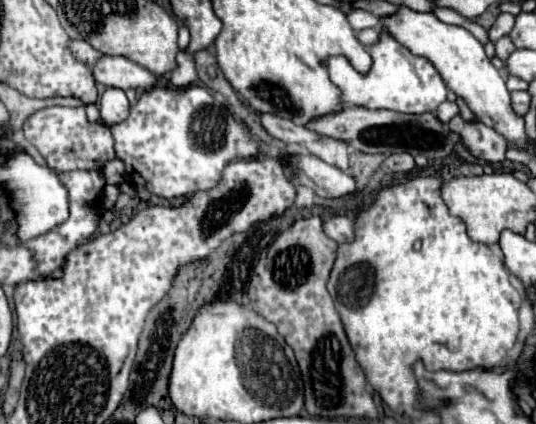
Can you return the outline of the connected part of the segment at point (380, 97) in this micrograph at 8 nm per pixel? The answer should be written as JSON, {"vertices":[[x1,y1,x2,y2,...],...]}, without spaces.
{"vertices":[[381,32,377,44,367,48,373,60,369,72,361,74,343,56,329,56,323,66,329,68,331,82,341,90,341,102,349,106,363,106,367,110,395,110,403,114,425,114,435,112,441,102,447,100,447,86,441,82,437,68,423,56,411,54,401,46,389,32]]}

